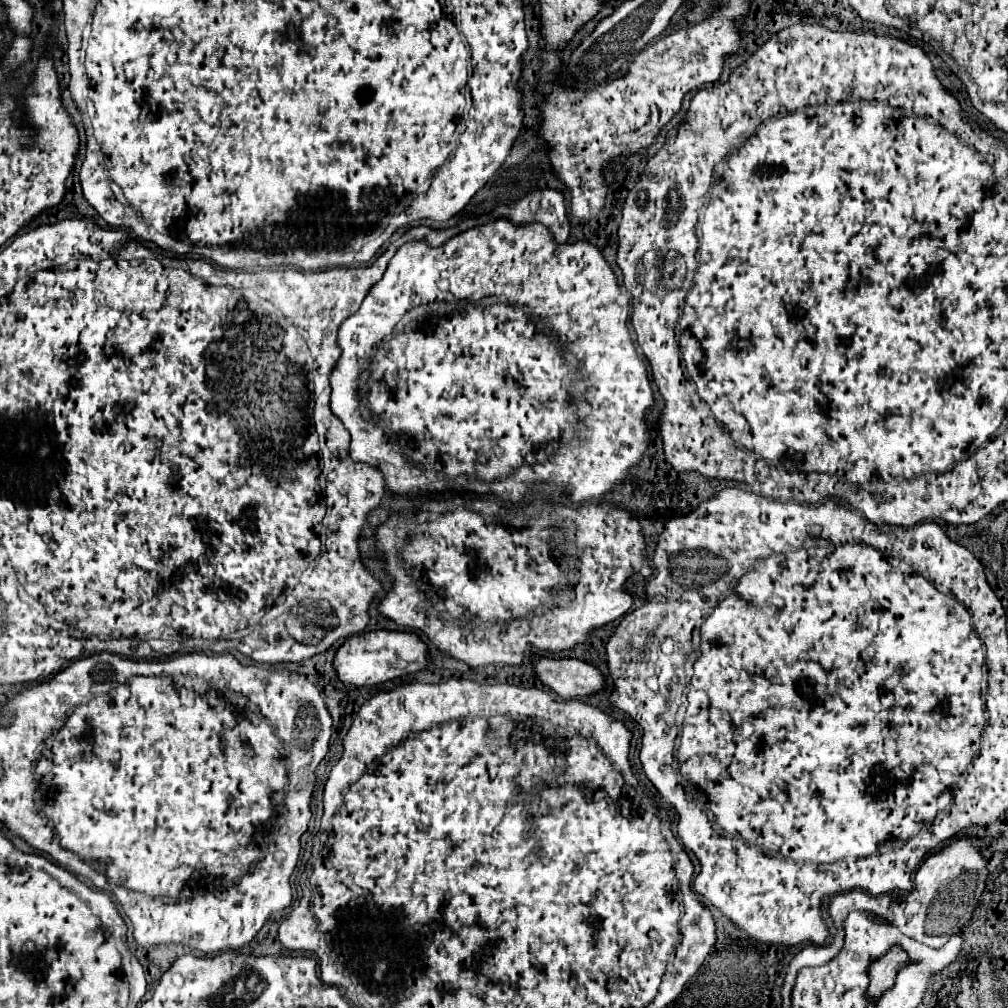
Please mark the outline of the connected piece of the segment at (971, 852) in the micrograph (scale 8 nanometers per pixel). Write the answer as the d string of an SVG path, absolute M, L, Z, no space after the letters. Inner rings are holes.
M964 838L954 840L950 846L938 854L928 856L914 874L914 890L904 896L883 894L872 896L862 890L838 894L830 902L830 916L834 920L834 940L844 940L844 918L852 910L870 910L890 924L894 924L902 934L912 940L922 940L932 948L942 947L952 936L958 934L964 924L972 918L976 904L980 902L982 890L986 886L986 864L982 854Z

